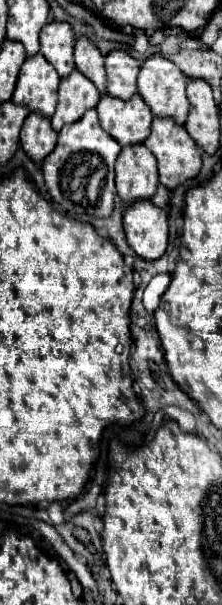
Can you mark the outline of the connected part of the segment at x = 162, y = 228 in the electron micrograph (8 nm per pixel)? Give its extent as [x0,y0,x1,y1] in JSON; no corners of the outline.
[123,201,167,259]

